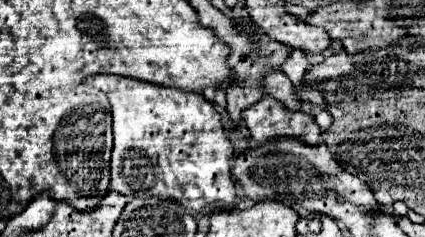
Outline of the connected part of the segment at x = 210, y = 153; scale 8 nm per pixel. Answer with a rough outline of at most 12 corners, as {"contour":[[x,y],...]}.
{"contour":[[123,76],[111,190],[185,208],[237,198],[201,94]]}

